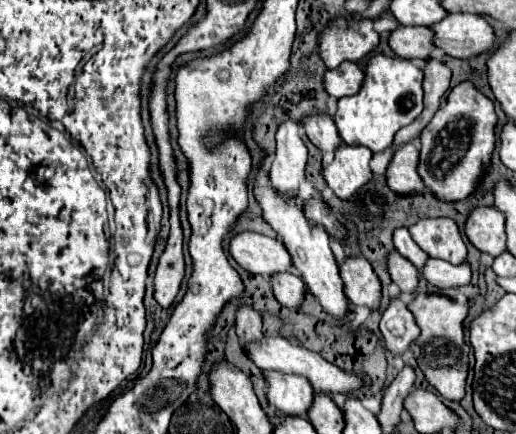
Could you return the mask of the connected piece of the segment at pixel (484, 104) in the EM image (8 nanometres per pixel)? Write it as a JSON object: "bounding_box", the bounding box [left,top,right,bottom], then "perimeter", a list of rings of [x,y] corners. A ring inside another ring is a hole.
{"bounding_box":[420,82,496,200],"perimeter":[[[460,82],[450,90],[446,104],[420,134],[420,178],[424,178],[424,184],[440,196],[440,200],[464,200],[478,186],[496,150],[496,124],[494,102],[472,82]]]}

